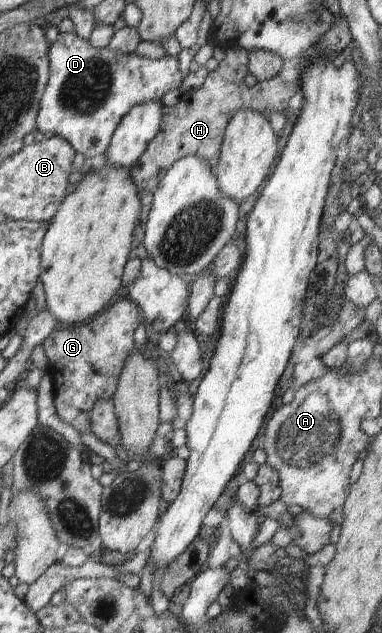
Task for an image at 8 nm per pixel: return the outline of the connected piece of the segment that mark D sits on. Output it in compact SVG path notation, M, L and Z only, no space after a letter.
M59 33L55 43L49 49L50 77L45 93L39 104L36 127L44 133L53 133L69 142L76 153L87 159L105 154L111 138L123 117L141 103L160 101L170 90L181 86L183 75L179 69L179 57L165 56L163 59L151 60L135 52L129 55L113 53L111 49L95 49L90 41L83 41L75 33Z

